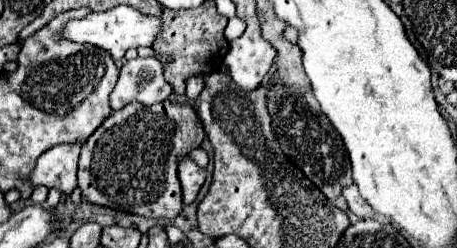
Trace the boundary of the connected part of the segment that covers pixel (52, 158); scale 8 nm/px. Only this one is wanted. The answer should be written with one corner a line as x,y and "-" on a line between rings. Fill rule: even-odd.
65,143
57,145
49,151
45,151
39,161
35,171
31,173
31,183
33,187
45,185
45,187
55,187
65,195
71,195
71,191
77,187
77,159
79,159
79,149
81,143

